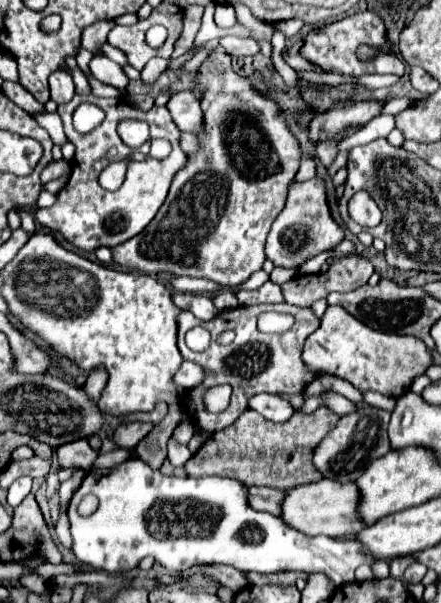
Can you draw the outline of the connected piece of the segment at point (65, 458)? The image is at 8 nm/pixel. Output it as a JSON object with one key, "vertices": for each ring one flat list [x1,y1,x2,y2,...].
{"vertices":[[79,438,73,442,67,442,57,448,57,460,61,468,81,468,89,470,97,452,89,446,87,438]]}

